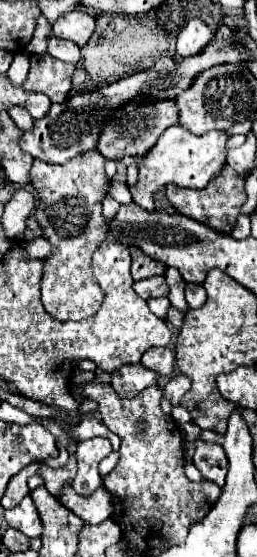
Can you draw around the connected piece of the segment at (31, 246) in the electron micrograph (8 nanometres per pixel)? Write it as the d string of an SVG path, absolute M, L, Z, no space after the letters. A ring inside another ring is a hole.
M38 237L38 239L34 239L34 241L28 241L26 245L24 245L24 255L32 261L32 259L44 259L44 257L48 257L48 247L50 243L46 241L46 239L42 239L42 237Z

